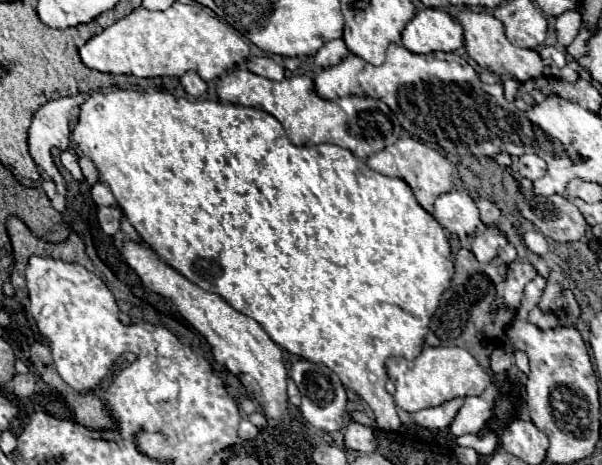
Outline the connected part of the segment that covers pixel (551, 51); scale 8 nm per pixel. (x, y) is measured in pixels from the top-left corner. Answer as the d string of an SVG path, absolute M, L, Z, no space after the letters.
M554 47L542 48L542 53L544 57L550 59L558 68L562 68L562 65L568 63L567 55L556 50Z

